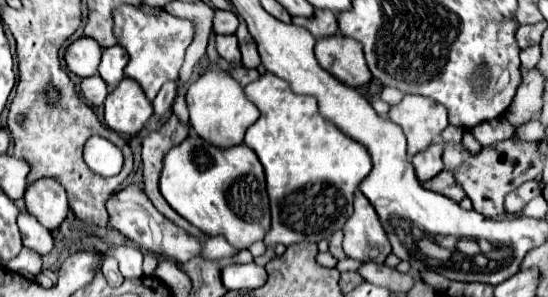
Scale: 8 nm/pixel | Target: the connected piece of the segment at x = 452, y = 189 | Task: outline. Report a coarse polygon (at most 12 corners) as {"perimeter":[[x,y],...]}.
{"perimeter":[[444,169],[424,187],[460,203],[466,197],[454,175]]}

